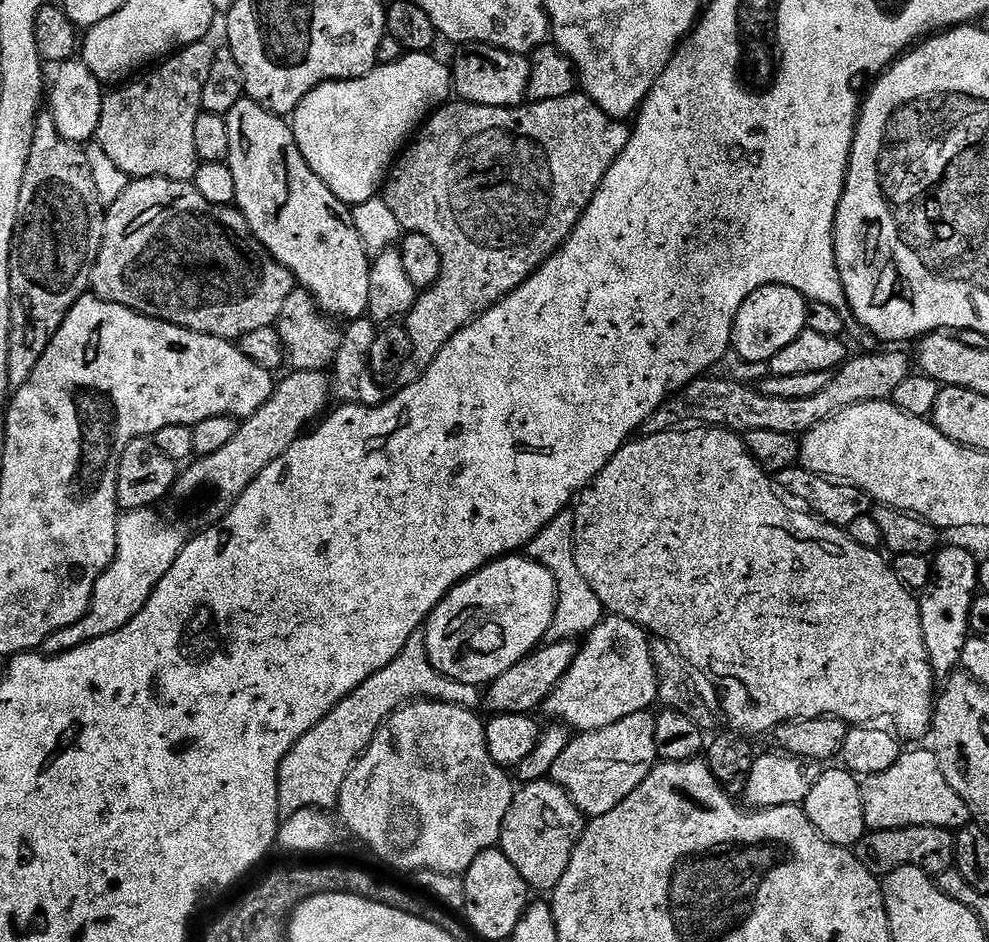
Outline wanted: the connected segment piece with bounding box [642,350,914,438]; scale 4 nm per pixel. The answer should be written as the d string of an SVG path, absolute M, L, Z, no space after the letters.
M868 350L863 354L865 356L856 356L853 355L851 358L844 361L843 364L840 365L839 368L836 369L835 372L832 373L832 377L830 378L830 382L826 382L825 388L819 394L813 394L810 398L774 398L773 396L766 395L765 392L757 390L755 387L747 388L744 384L735 384L732 380L708 380L709 378L701 378L696 380L692 384L686 385L684 388L680 389L679 392L669 395L667 402L659 408L654 414L650 414L650 418L647 422L644 423L642 432L643 435L653 436L654 434L658 434L659 432L671 432L673 430L679 429L681 427L680 424L683 420L696 420L692 422L699 422L704 426L715 426L718 428L727 428L728 431L734 432L737 434L747 434L753 432L754 430L778 430L778 434L790 434L791 436L795 436L797 438L803 437L804 433L809 432L810 429L815 424L820 424L822 421L827 420L828 417L832 416L836 412L841 412L842 410L846 410L850 406L854 406L855 404L861 404L862 402L874 402L875 400L888 400L894 394L894 390L898 390L898 385L901 382L906 382L906 378L910 375L913 375L914 372L914 364L908 361L908 356L904 352L880 352L881 350Z

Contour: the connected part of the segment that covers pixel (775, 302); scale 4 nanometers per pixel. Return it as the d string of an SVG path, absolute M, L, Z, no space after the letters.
M781 284L762 286L742 302L738 318L732 327L732 348L748 364L767 365L778 354L778 350L790 346L798 334L808 327L806 314L809 301L798 290Z

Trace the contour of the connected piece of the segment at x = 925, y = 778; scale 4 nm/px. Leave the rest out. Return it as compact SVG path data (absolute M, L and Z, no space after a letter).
M931 750L905 751L898 758L898 762L890 766L890 770L882 770L882 774L863 777L862 787L866 822L873 832L898 830L910 826L934 826L959 830L973 823L971 810L966 806L966 802L962 802L954 786L946 782L942 766L938 766L938 758Z

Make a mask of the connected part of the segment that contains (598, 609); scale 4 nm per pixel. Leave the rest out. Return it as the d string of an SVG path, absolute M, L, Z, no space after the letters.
M565 510L559 512L544 529L528 544L526 555L529 560L537 560L550 574L554 574L556 583L556 609L554 622L550 626L547 639L576 640L593 632L597 626L606 619L604 603L590 590L590 582L582 578L582 570L578 570L576 561L576 547L574 546L574 518L575 511Z

